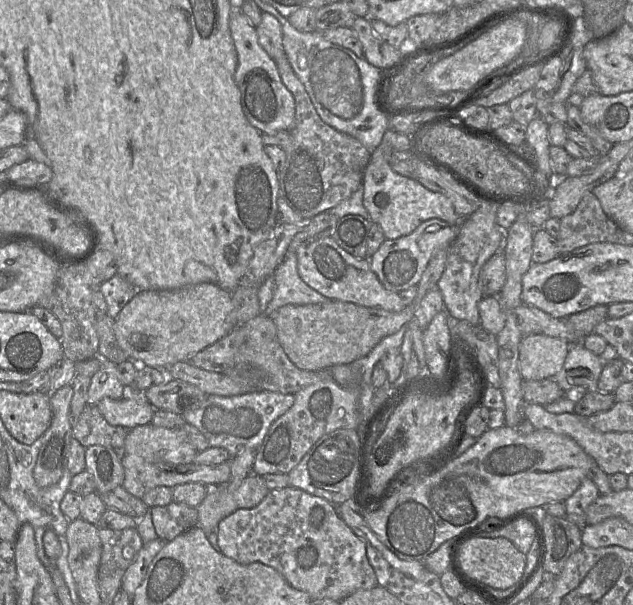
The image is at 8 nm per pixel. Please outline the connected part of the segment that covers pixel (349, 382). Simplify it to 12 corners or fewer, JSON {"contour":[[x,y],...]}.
{"contour":[[408,325],[382,339],[366,356],[328,368],[339,385],[359,388],[360,428],[374,412],[374,367],[400,349]]}

